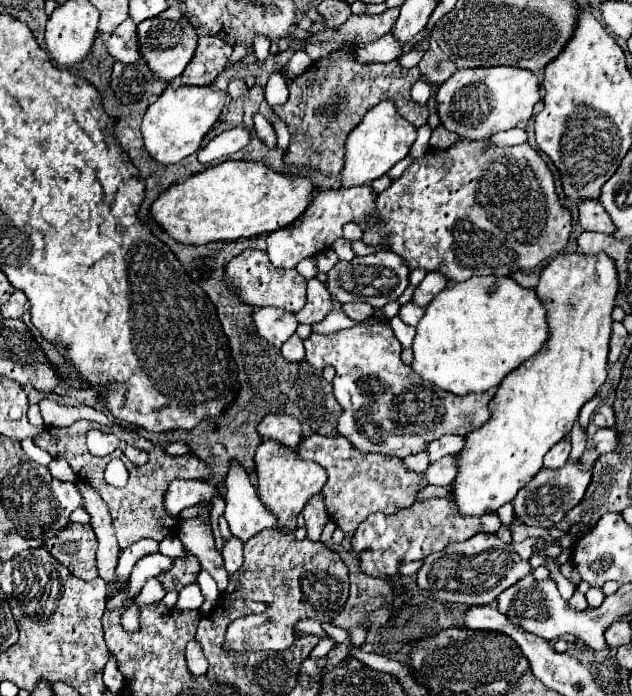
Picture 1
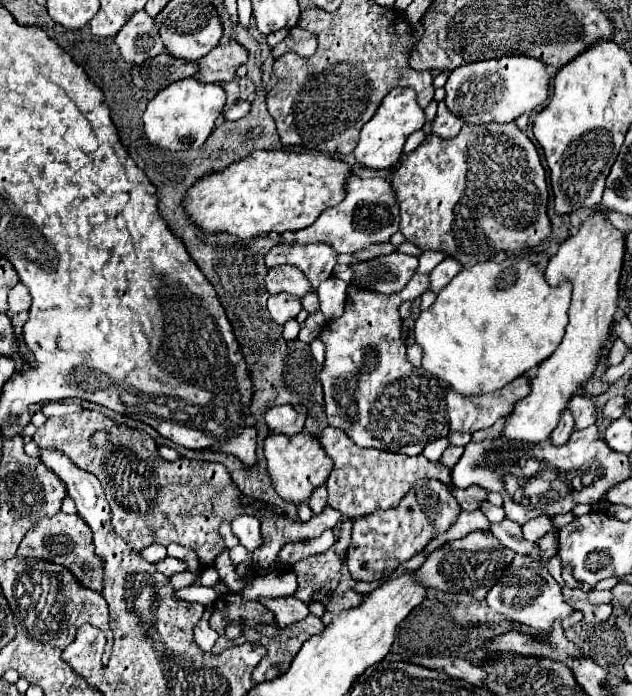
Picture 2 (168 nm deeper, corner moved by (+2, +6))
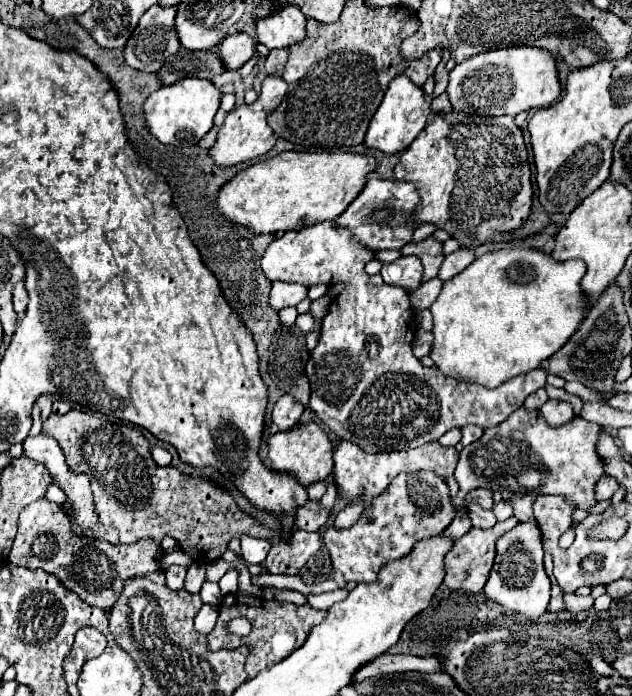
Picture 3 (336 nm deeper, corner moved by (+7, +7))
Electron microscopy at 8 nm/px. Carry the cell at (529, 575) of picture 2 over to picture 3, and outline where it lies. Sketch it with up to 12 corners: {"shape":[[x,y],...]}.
{"shape":[[538,524],[496,540],[490,600],[540,618],[550,600]]}

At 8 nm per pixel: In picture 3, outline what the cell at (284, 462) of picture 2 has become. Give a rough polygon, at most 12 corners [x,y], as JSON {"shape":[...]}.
{"shape":[[316,422],[268,438],[270,468],[310,486],[334,468]]}

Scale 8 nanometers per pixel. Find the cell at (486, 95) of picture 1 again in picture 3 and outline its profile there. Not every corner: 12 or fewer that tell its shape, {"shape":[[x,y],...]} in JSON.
{"shape":[[498,48],[450,72],[456,112],[516,116],[552,106],[552,52]]}

